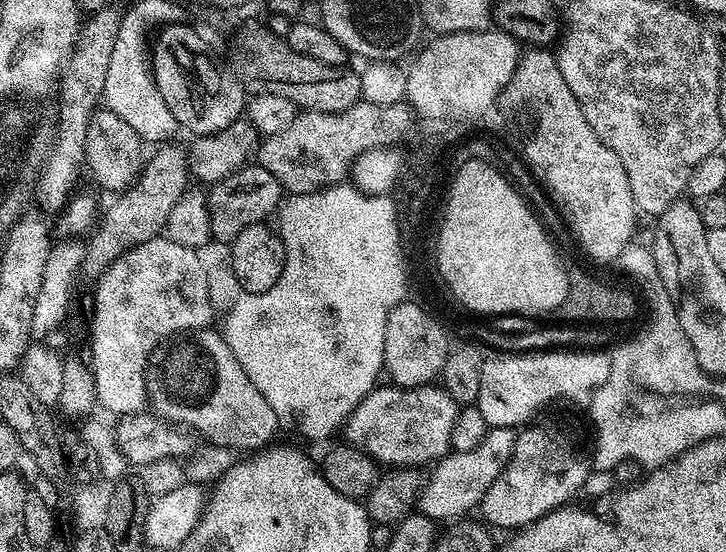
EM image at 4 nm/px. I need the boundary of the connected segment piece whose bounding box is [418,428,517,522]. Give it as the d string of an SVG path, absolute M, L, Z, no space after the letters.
M489 428L486 438L474 446L474 450L465 452L449 451L447 456L435 461L428 477L428 484L422 490L418 510L428 516L433 522L441 522L447 516L464 518L468 512L477 507L486 490L502 474L506 462L510 462L510 454L514 454L514 442L517 429L514 428Z

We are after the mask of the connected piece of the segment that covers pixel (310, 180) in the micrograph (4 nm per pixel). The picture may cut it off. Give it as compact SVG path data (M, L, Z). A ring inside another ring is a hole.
M361 99L360 103L341 112L301 111L279 134L265 136L258 144L258 163L278 178L281 189L288 194L316 192L319 184L334 180L346 168L348 160L363 148L388 143L407 128L408 113L402 107L375 108Z

